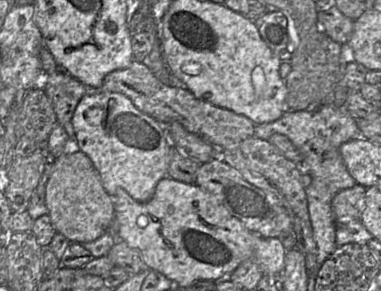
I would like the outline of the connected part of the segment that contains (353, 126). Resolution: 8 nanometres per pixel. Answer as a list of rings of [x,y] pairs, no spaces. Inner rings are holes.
[[[333,102],[325,103],[313,110],[287,110],[276,121],[257,124],[254,136],[268,140],[273,134],[287,136],[302,155],[302,161],[308,165],[311,184],[305,189],[313,237],[317,245],[317,263],[321,264],[336,250],[335,217],[332,211],[332,199],[341,190],[357,185],[349,174],[342,156],[340,146],[352,139],[360,138],[356,120],[345,106]]]

